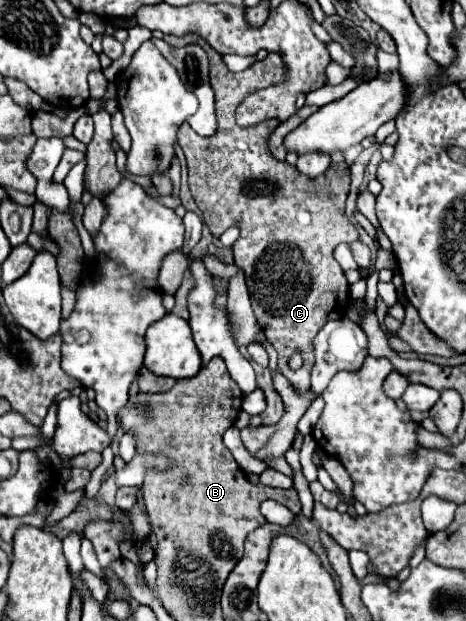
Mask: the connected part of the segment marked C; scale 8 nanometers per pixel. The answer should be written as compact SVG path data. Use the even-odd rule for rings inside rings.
M210 49L208 61L210 61L210 85L216 95L216 117L218 117L218 131L212 137L200 137L196 135L190 125L180 125L178 131L178 143L186 155L188 161L188 183L192 197L198 205L198 209L204 213L204 223L210 227L212 233L222 233L230 225L240 225L240 237L232 245L234 263L244 269L248 291L252 297L252 309L256 313L258 323L264 327L264 333L272 347L278 351L278 367L280 373L298 389L306 391L310 387L310 369L312 369L312 339L316 333L328 323L328 319L340 319L350 309L350 285L344 277L342 267L334 259L334 249L344 241L350 243L354 261L360 269L366 269L371 264L372 255L368 246L358 239L358 231L346 217L346 199L350 193L350 167L344 161L342 151L332 153L332 161L328 171L320 175L320 179L304 179L300 171L296 171L294 165L286 161L278 161L268 147L270 133L280 125L278 119L266 119L254 127L242 129L234 121L234 113L238 103L262 89L270 87L274 83L280 83L286 77L284 61L280 55L270 53L264 61L254 63L242 73L230 73L222 61L222 57ZM294 353L300 353L304 359L304 367L300 371L292 371L288 367L288 361Z

